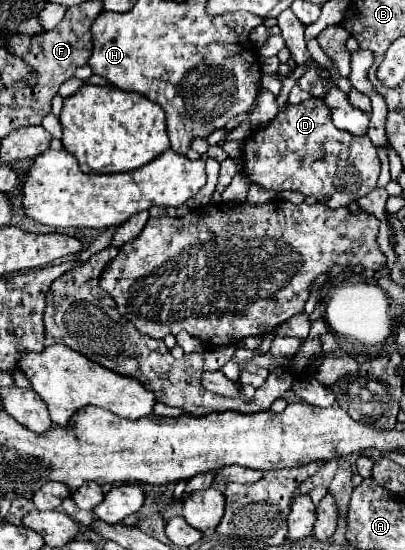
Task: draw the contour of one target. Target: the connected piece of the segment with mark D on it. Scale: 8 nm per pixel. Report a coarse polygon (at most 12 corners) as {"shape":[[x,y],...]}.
{"shape":[[319,98],[245,142],[251,182],[329,208],[377,186],[367,136]]}

